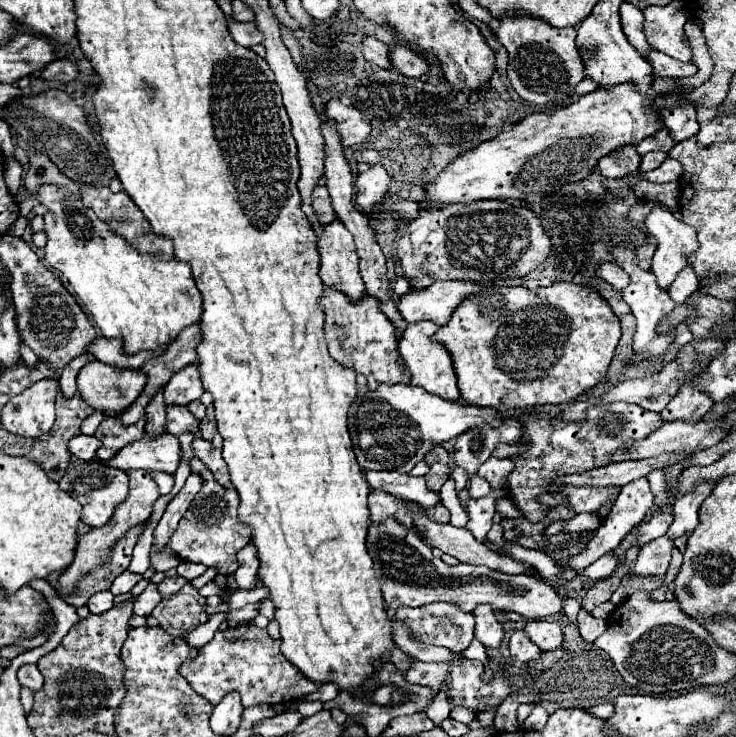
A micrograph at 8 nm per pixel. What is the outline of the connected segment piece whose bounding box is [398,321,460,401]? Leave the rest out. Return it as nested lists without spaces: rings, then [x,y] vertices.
[[[410,323],[408,329],[404,331],[398,351],[402,355],[402,359],[406,361],[408,371],[412,373],[412,385],[418,385],[434,395],[440,395],[442,399],[448,401],[458,401],[460,399],[460,391],[456,387],[456,375],[454,375],[454,367],[450,365],[450,355],[442,345],[436,345],[430,337],[438,331],[438,325],[434,323]]]

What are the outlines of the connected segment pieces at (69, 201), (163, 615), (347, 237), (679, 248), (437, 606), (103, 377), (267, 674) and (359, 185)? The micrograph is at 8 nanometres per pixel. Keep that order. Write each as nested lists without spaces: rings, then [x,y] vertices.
[[[40,185],[36,195],[38,201],[48,207],[48,213],[44,215],[44,233],[48,235],[44,261],[68,279],[104,337],[122,337],[126,353],[138,353],[144,349],[156,351],[162,345],[170,345],[182,329],[200,319],[202,297],[192,279],[190,265],[178,259],[166,261],[160,255],[142,255],[132,249],[120,235],[110,231],[108,225],[92,213],[92,209],[84,207],[78,197],[68,197],[70,193],[64,187]]]
[[[188,583],[178,593],[164,597],[158,603],[158,607],[152,611],[152,615],[160,621],[160,627],[166,633],[174,637],[184,637],[192,629],[208,621],[208,615],[204,613],[205,608],[204,599],[200,599],[198,591]]]
[[[340,219],[324,227],[324,235],[318,237],[318,251],[324,285],[342,291],[350,303],[358,303],[366,295],[366,289],[358,273],[358,253],[352,235]]]
[[[656,205],[646,217],[646,227],[658,245],[652,259],[652,271],[658,279],[658,287],[668,289],[676,275],[690,265],[688,257],[698,249],[696,231],[660,205]]]
[[[432,603],[432,605],[426,605],[426,607],[398,607],[396,611],[398,619],[402,619],[402,623],[406,623],[414,637],[422,643],[428,643],[428,645],[440,645],[440,647],[446,647],[450,651],[456,651],[456,653],[462,653],[470,641],[472,641],[472,635],[474,635],[474,617],[472,613],[464,613],[460,611],[460,607],[454,607],[454,605],[446,605],[446,603]]]
[[[92,361],[78,375],[78,393],[90,401],[92,409],[120,413],[142,393],[146,373],[140,369],[120,369],[102,361]]]
[[[242,623],[238,627],[216,631],[214,639],[198,649],[194,659],[186,659],[178,673],[192,685],[192,689],[218,705],[226,693],[238,691],[244,707],[268,703],[294,703],[304,695],[314,693],[322,683],[306,679],[282,653],[280,641],[270,639],[266,629],[258,629],[254,623]]]
[[[372,165],[368,171],[356,177],[356,203],[362,209],[372,209],[378,201],[384,199],[390,175],[382,165]]]

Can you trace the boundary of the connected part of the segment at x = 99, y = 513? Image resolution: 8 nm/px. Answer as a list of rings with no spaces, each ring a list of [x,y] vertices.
[[[92,461],[92,463],[82,463],[66,471],[66,475],[60,479],[60,489],[70,493],[74,499],[78,499],[84,507],[82,511],[82,521],[90,527],[102,527],[114,513],[114,507],[126,499],[128,491],[128,475],[122,469],[114,469],[106,463]]]

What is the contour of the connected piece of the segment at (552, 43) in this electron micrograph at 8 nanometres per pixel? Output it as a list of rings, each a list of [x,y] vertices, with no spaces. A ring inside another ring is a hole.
[[[502,15],[496,27],[498,41],[506,47],[510,63],[508,63],[508,79],[514,91],[536,105],[564,105],[568,93],[584,79],[582,59],[576,51],[574,27],[552,27],[544,19],[532,15]]]

